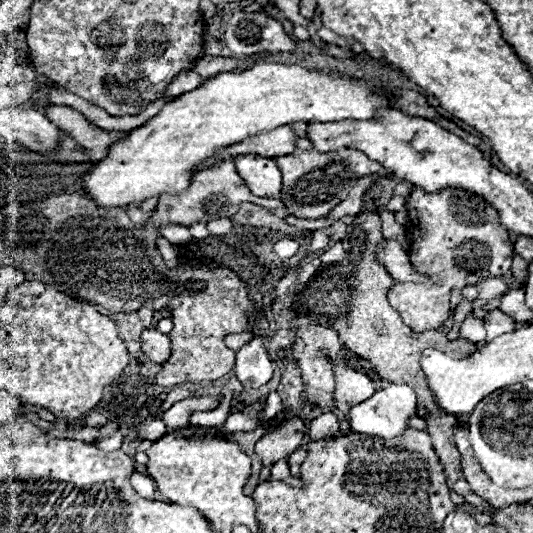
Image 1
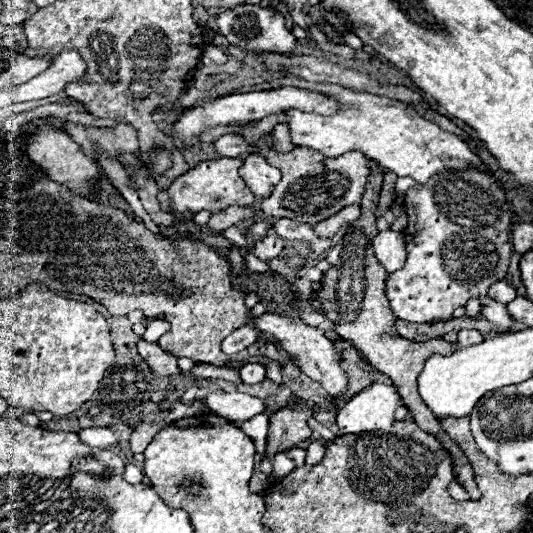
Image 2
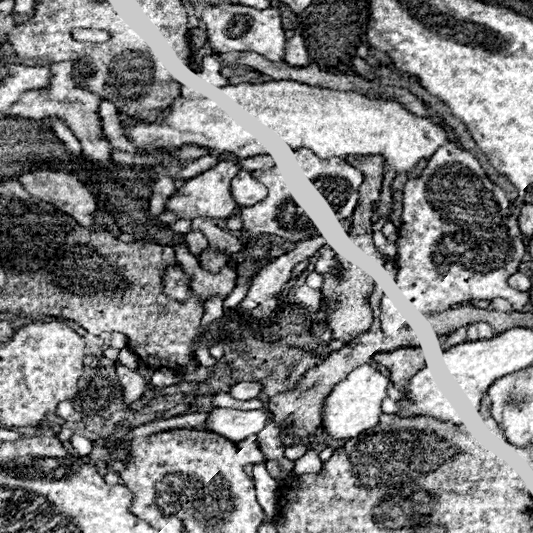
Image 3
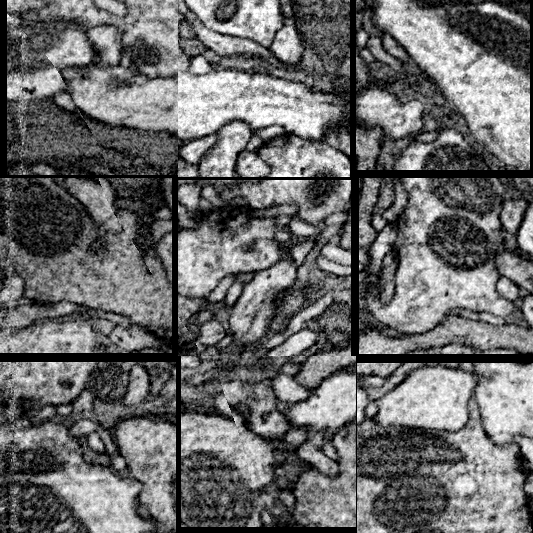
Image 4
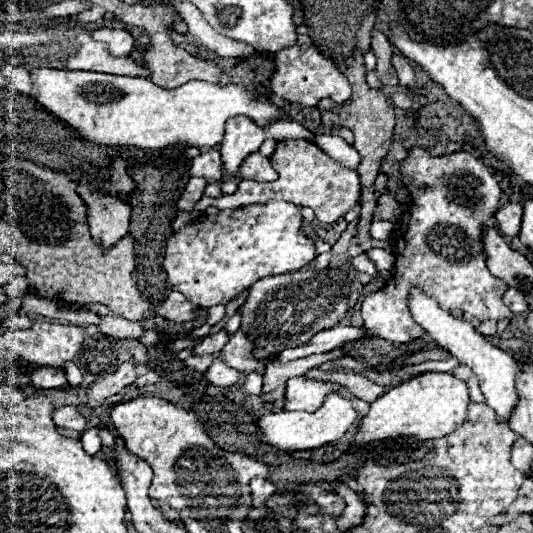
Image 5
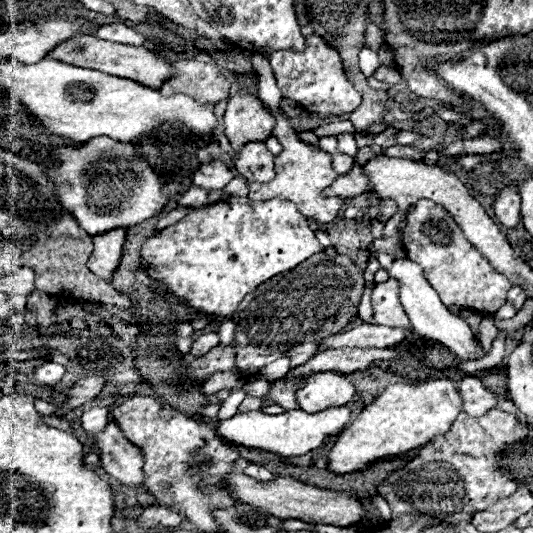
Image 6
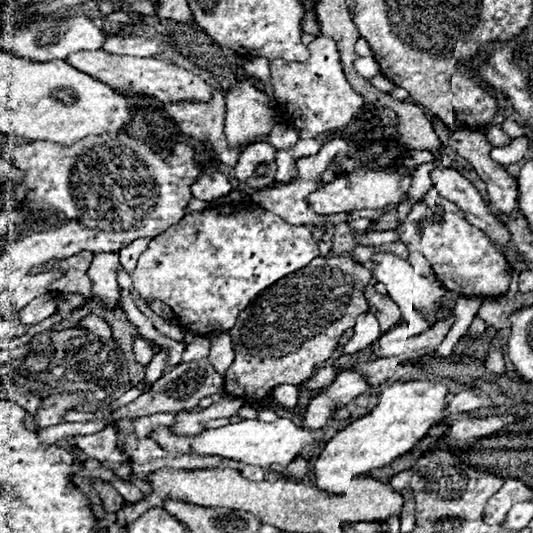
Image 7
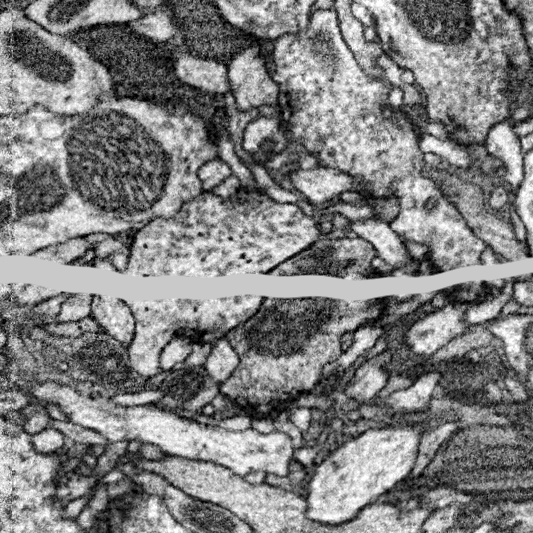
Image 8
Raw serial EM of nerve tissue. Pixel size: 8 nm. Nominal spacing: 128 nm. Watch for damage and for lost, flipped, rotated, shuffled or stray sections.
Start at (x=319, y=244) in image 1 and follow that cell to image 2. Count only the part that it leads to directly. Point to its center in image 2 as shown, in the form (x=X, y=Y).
(x=252, y=263)

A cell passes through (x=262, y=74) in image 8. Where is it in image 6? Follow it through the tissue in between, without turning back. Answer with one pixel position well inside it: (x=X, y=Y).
(x=246, y=119)

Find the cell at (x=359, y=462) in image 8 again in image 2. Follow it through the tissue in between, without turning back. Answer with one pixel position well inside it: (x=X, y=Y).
(x=451, y=386)

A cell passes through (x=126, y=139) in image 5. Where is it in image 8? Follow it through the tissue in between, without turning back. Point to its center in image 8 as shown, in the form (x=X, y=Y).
(x=8, y=64)

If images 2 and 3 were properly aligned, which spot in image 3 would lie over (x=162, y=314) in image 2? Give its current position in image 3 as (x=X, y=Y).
(x=141, y=333)

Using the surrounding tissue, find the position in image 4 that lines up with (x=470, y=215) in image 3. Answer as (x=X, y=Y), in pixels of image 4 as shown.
(x=472, y=204)

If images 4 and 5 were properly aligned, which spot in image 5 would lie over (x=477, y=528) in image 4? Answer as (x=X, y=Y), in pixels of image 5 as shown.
(x=479, y=528)

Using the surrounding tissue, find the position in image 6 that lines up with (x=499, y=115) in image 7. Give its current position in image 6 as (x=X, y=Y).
(x=496, y=123)

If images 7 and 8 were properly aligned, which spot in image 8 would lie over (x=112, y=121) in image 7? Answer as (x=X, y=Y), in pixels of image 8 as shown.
(x=115, y=101)

